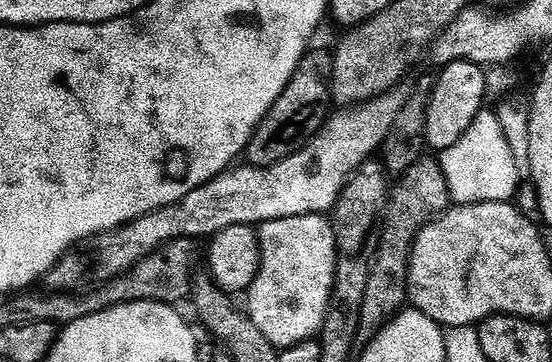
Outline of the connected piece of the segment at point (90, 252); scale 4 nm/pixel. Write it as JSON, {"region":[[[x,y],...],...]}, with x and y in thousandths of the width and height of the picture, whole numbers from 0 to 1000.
{"region":[[[728,246],[707,251],[701,262],[676,273],[667,285],[650,285],[639,296],[612,301],[592,326],[576,370],[547,406],[529,434],[507,445],[491,461],[457,461],[451,456],[426,459],[411,467],[384,500],[362,511],[362,522],[348,522],[341,544],[333,544],[322,561],[303,572],[283,577],[252,605],[241,605],[221,627],[201,638],[190,638],[179,649],[168,649],[158,660],[147,660],[138,680],[129,682],[114,704],[112,718],[80,762],[80,782],[85,782],[98,809],[116,815],[158,815],[163,804],[187,793],[192,782],[205,782],[232,754],[261,710],[268,710],[277,693],[286,693],[301,671],[321,660],[371,663],[375,655],[397,649],[415,627],[460,627],[486,610],[500,610],[514,599],[543,599],[545,594],[591,594],[603,586],[612,561],[616,533],[627,519],[627,503],[634,497],[661,450],[672,448],[674,434],[683,431],[699,392],[710,343],[717,334],[717,312],[736,287],[737,254]]]}

